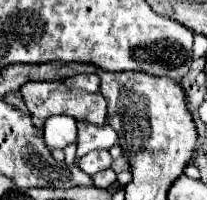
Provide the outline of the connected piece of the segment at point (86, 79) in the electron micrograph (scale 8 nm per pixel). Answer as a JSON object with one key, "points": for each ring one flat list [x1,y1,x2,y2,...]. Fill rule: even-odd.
{"points":[[78,74,78,76,66,78,64,84,68,88,80,88,80,90,86,90,86,92,98,92,100,78,96,74]]}

